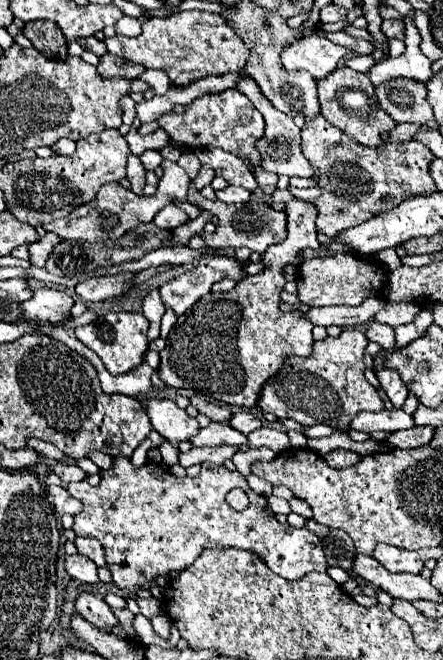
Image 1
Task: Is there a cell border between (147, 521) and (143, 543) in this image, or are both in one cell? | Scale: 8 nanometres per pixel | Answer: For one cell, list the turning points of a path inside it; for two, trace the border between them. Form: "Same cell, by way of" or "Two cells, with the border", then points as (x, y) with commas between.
Same cell, by way of (147, 534)

